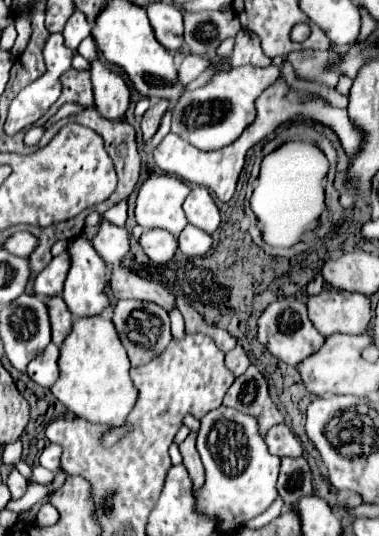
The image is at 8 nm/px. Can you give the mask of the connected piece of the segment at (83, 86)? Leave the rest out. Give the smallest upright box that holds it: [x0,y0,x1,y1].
[35,70,93,126]

